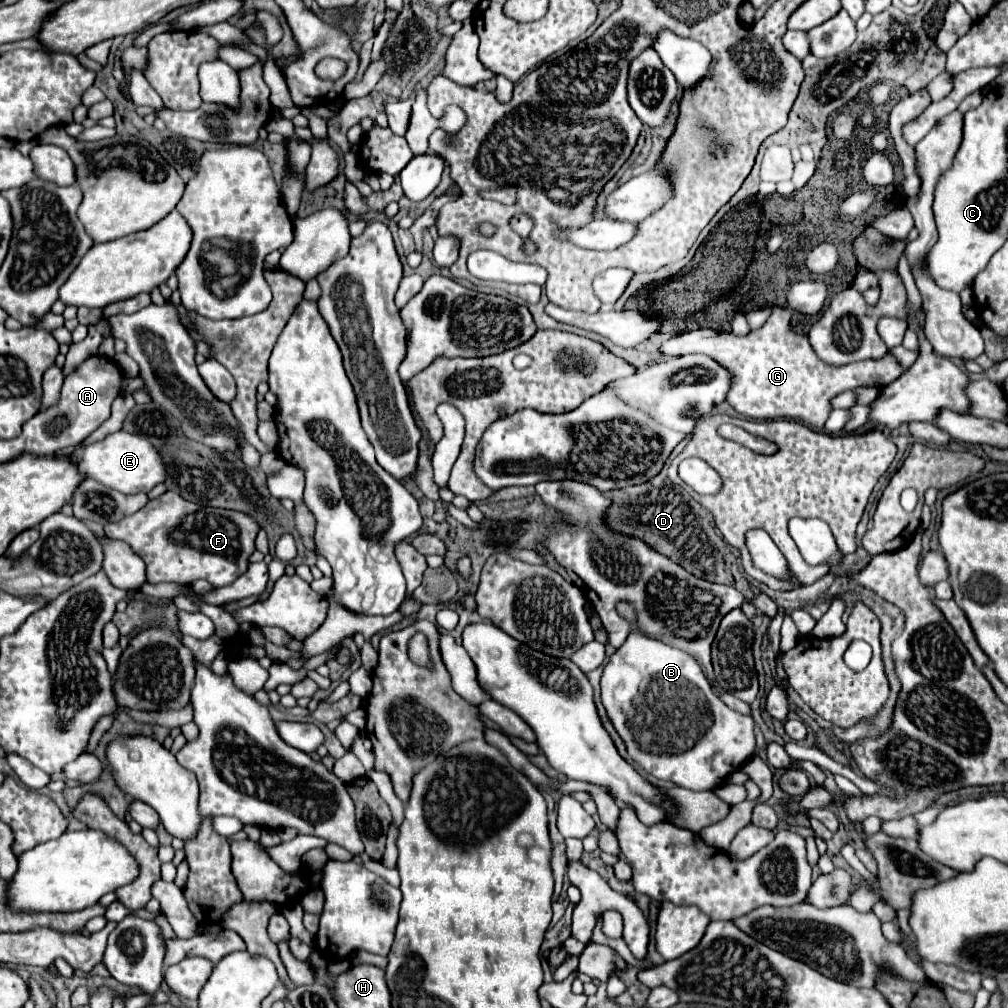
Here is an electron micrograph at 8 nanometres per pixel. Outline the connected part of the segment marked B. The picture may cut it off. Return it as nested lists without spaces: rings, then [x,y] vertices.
[[[631,632],[627,642],[609,658],[601,676],[601,702],[613,728],[625,742],[627,754],[647,774],[659,780],[689,790],[711,790],[721,786],[729,774],[739,770],[741,764],[753,756],[753,718],[731,710],[713,694],[695,658],[663,642],[655,642],[645,634]]]

